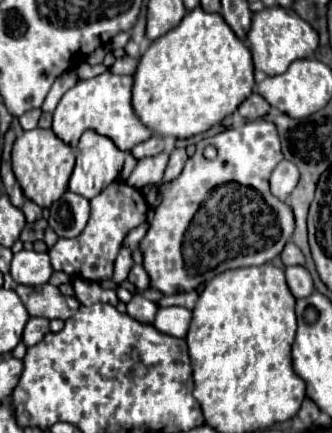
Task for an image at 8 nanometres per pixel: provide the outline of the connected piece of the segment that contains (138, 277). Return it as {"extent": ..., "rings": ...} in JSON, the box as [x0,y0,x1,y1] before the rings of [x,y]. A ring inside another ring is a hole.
{"extent":[129,266,149,290],"rings":[[[133,266],[131,268],[131,272],[129,272],[129,282],[131,284],[135,284],[139,290],[145,290],[147,288],[147,282],[149,282],[149,278],[147,278],[147,272],[145,270],[141,270],[141,266]]]}

